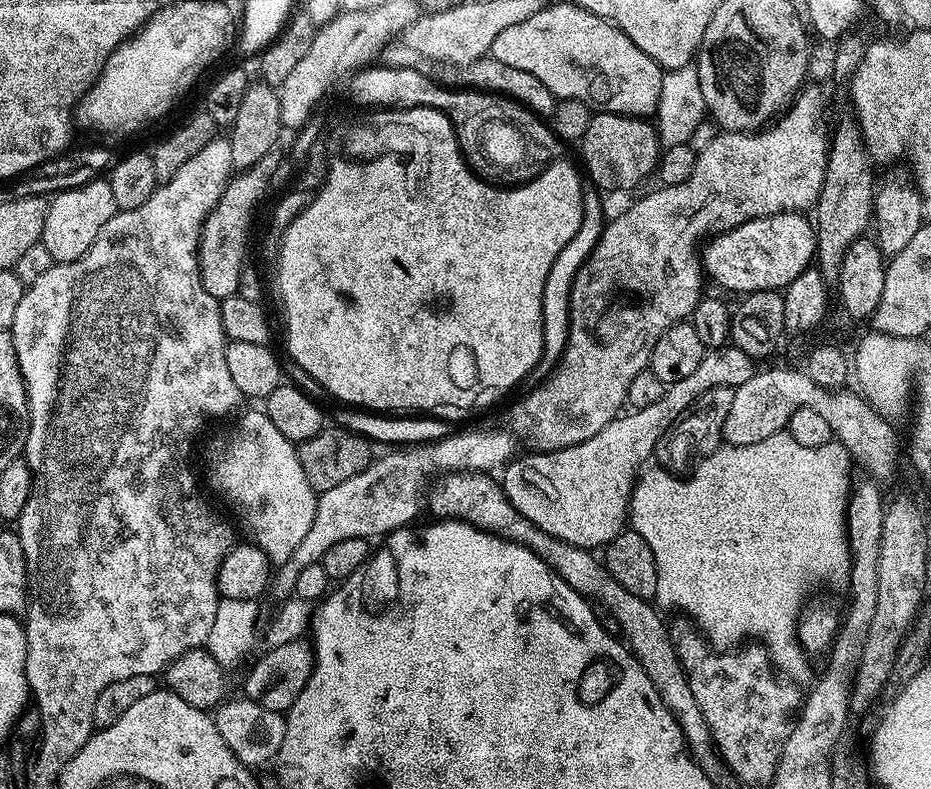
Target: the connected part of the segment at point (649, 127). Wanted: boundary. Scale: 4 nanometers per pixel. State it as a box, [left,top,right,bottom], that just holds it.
[578,111,662,193]

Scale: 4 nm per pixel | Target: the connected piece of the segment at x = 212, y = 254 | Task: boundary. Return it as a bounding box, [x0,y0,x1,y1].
[200,150,280,301]

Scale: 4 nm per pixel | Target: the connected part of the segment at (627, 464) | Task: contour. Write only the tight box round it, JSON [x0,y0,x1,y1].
[502,344,756,550]

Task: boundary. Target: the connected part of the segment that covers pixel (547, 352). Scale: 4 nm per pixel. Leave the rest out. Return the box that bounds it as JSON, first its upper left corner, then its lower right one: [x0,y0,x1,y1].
[522,187,606,390]

